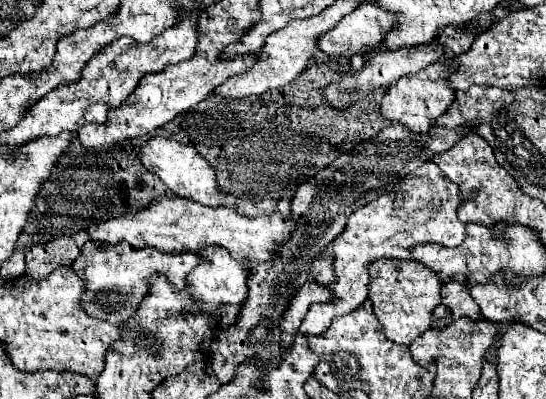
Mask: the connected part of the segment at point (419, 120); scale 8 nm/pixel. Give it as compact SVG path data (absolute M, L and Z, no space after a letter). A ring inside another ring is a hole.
M451 61L433 63L427 69L407 75L407 77L403 77L403 81L397 81L395 85L391 85L391 89L387 89L383 95L381 115L385 119L389 119L391 123L399 123L399 125L407 127L411 133L417 133L417 135L427 133L431 123L449 109L449 105L455 97L455 91L447 85L449 63Z

